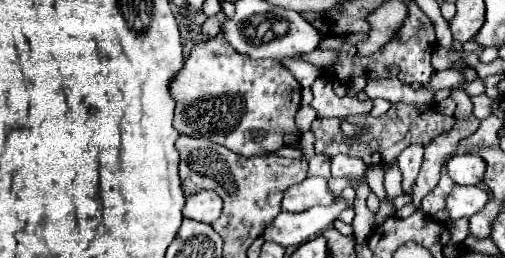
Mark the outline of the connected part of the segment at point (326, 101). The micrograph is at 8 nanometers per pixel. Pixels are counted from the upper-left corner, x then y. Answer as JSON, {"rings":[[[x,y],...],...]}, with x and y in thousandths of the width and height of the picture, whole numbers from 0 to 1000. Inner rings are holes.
{"rings":[[[626,302],[626,318],[618,326],[618,357],[622,357],[618,419],[626,419],[634,457],[669,457],[673,473],[681,473],[689,450],[701,442],[733,442],[741,411],[733,380],[725,380],[721,395],[693,372],[669,380],[657,349],[653,302]]]}

